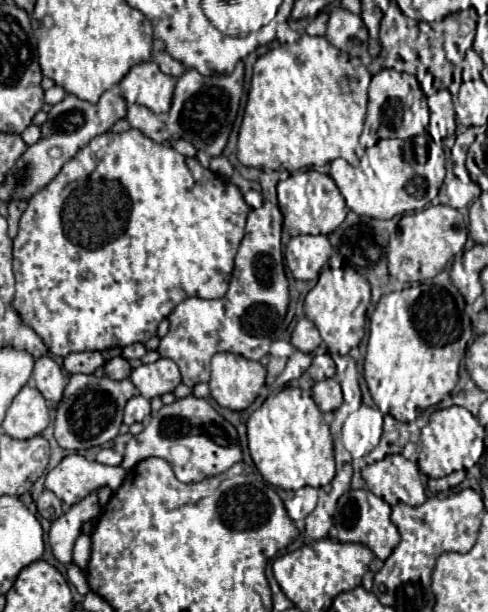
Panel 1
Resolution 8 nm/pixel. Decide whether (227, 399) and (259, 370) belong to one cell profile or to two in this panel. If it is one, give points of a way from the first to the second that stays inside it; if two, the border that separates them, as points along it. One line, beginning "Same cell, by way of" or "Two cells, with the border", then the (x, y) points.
Same cell, by way of (242, 385)

